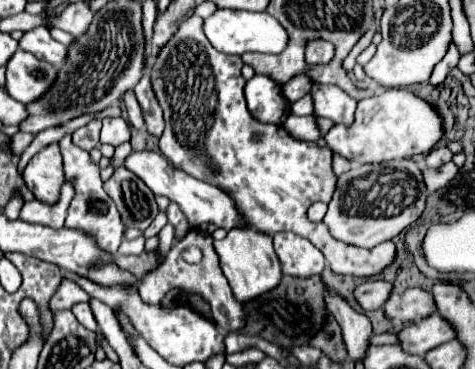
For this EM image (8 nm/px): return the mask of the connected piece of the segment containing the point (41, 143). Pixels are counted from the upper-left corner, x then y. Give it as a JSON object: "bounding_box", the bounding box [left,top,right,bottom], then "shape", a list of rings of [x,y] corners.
{"bounding_box":[21,116,93,170],"shape":[[[81,116],[79,120],[71,120],[71,122],[67,122],[67,124],[63,124],[63,126],[59,126],[59,128],[49,128],[49,130],[43,130],[43,132],[39,132],[37,136],[35,136],[35,140],[31,142],[31,146],[23,152],[23,156],[21,156],[21,170],[25,168],[25,164],[31,160],[31,156],[35,154],[35,152],[39,152],[41,148],[45,148],[47,144],[51,144],[51,142],[59,142],[59,138],[63,138],[65,134],[71,134],[75,128],[79,128],[79,126],[83,126],[85,122],[89,122],[93,116]]]}

